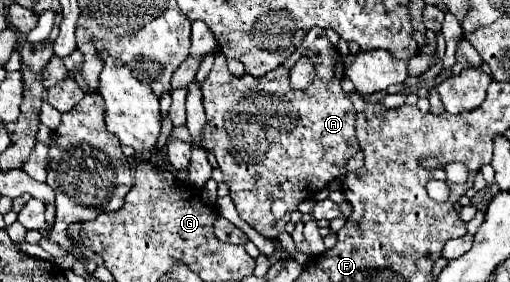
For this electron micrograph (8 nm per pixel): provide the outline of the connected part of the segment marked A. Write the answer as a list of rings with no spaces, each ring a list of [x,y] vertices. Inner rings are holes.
[[[313,27],[305,35],[303,43],[293,51],[289,61],[269,71],[267,75],[259,79],[251,79],[251,75],[237,79],[227,71],[227,59],[217,53],[215,65],[201,85],[207,115],[207,125],[203,131],[203,149],[211,149],[215,153],[219,169],[223,171],[223,181],[229,185],[229,197],[233,199],[239,217],[269,241],[275,241],[279,233],[285,231],[285,225],[289,223],[291,213],[297,211],[299,203],[313,199],[315,193],[345,175],[347,161],[359,151],[355,137],[355,109],[345,91],[341,89],[343,75],[345,69],[339,49],[329,43],[325,29]],[[303,53],[311,55],[317,67],[317,79],[305,91],[293,91],[287,83],[287,73],[289,67],[293,67],[293,63]],[[275,199],[283,199],[287,203],[287,213],[283,219],[275,219],[271,213],[271,203]]]

